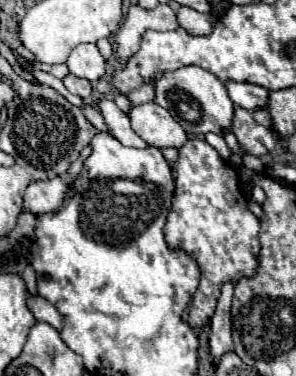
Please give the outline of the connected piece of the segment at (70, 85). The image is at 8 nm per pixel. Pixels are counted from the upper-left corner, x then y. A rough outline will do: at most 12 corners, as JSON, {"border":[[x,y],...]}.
{"border":[[67,75],[65,87],[83,99],[91,95],[87,79]]}

